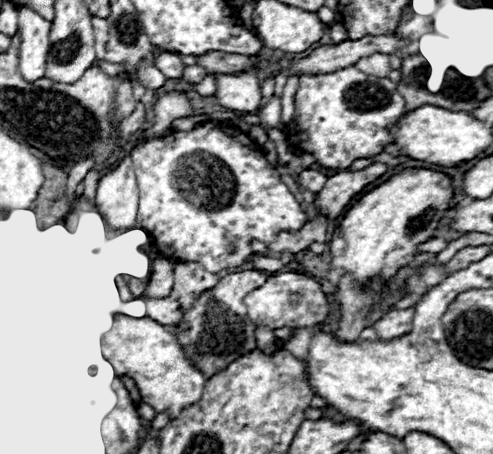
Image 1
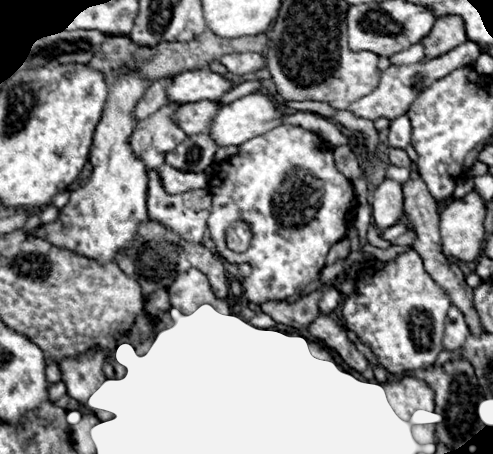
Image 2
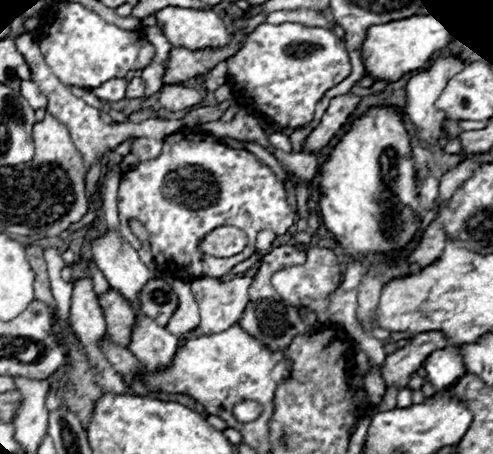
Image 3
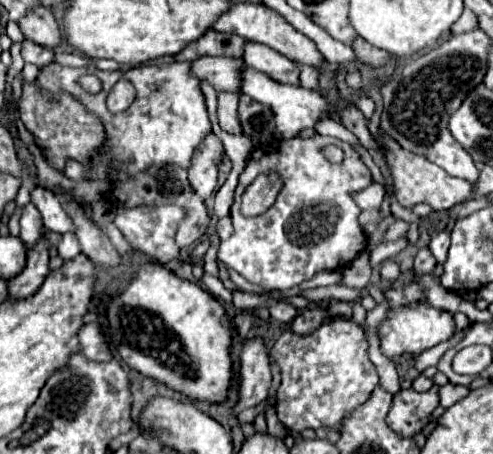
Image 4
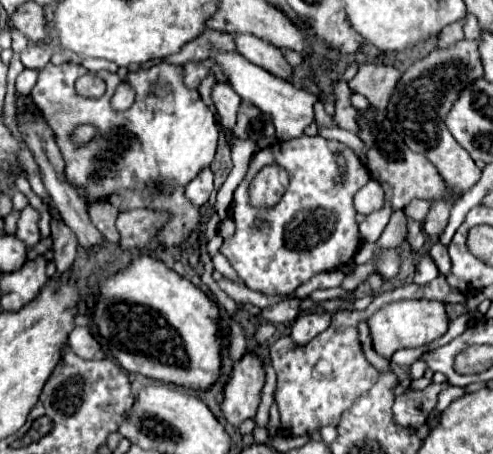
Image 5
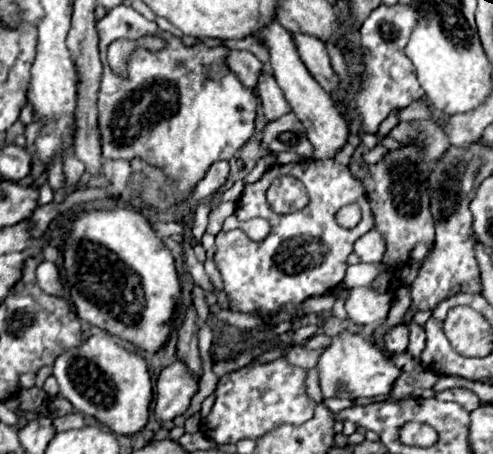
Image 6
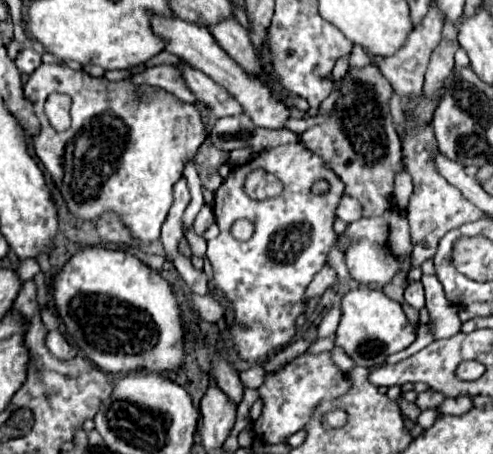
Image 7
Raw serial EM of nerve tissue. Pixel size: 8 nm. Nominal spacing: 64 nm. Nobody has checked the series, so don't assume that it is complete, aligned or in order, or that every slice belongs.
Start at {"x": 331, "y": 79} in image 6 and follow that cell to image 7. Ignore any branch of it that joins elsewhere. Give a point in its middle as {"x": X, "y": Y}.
{"x": 231, "y": 36}

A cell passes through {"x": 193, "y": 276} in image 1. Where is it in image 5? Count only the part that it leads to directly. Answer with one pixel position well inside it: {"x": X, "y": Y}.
{"x": 199, "y": 190}

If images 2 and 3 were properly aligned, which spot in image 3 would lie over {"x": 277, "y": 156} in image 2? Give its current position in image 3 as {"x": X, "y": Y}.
{"x": 146, "y": 214}

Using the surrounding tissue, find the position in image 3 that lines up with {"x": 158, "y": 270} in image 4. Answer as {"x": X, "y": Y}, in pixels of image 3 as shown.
{"x": 340, "y": 257}

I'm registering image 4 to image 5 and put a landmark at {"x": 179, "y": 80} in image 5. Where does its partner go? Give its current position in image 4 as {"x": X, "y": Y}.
{"x": 179, "y": 80}

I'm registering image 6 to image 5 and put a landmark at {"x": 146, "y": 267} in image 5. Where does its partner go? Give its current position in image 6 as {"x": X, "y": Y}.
{"x": 138, "y": 228}

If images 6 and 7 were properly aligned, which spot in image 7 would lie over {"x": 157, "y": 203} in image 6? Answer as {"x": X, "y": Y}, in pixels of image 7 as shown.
{"x": 139, "y": 237}

